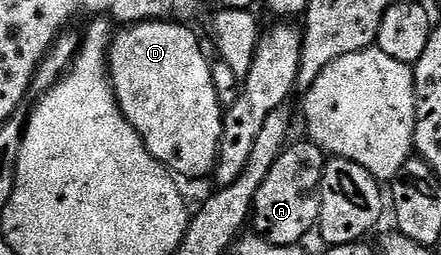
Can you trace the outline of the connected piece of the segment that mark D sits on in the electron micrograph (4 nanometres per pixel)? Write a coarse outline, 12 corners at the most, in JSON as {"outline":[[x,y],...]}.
{"outline":[[190,26],[113,37],[118,105],[179,177],[209,177],[224,105]]}

